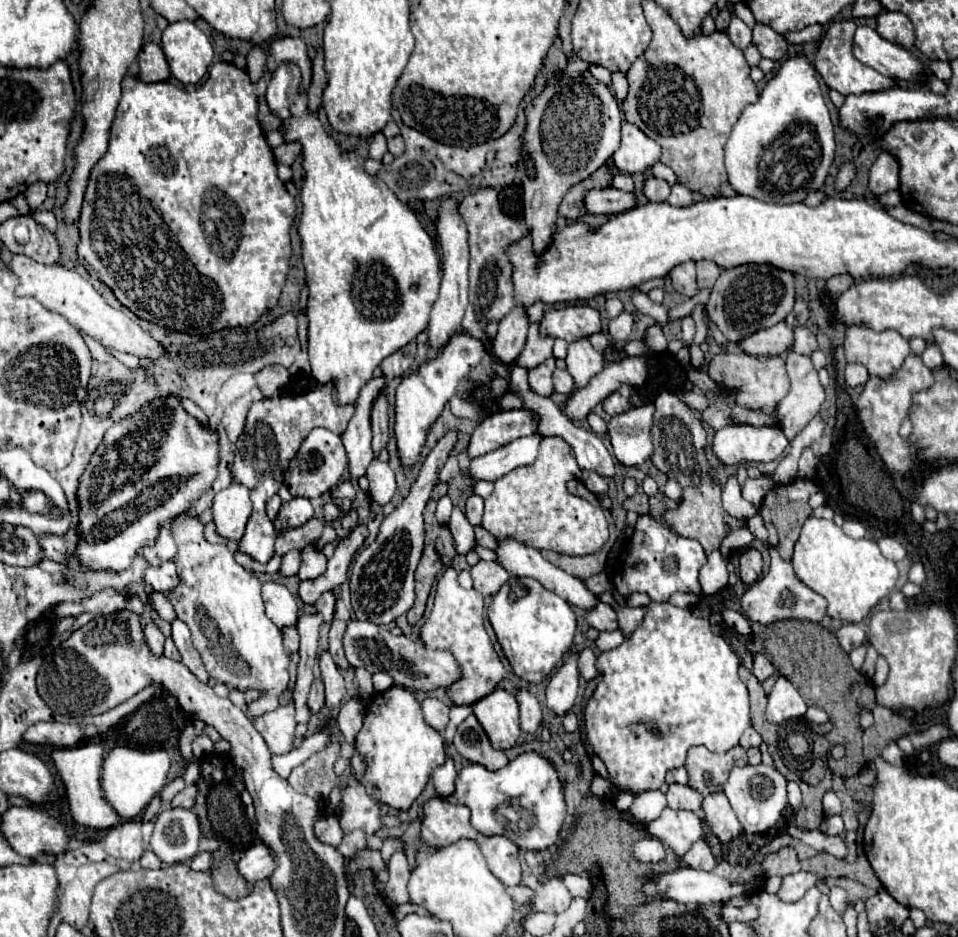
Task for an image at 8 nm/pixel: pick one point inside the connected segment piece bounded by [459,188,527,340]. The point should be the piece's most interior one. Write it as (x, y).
(490, 230)

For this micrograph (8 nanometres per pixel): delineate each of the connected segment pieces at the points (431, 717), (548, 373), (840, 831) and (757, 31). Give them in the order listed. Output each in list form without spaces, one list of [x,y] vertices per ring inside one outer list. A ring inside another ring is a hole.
[[[424,698],[422,700],[422,712],[424,720],[438,732],[444,732],[448,726],[448,706],[442,700],[436,698]]]
[[[548,358],[546,362],[538,364],[528,372],[528,384],[532,392],[540,396],[550,396],[554,392],[552,388],[552,372],[554,372],[554,358]]]
[[[840,815],[825,817],[821,823],[820,830],[828,835],[843,835],[845,833],[844,822]]]
[[[756,24],[752,32],[752,44],[760,50],[764,58],[772,58],[772,60],[784,58],[788,52],[788,42],[778,32],[774,32],[764,24]]]

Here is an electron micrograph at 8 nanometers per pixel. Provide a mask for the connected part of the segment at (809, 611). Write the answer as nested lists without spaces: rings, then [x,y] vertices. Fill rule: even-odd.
[[[760,506],[756,508],[756,514],[752,518],[748,518],[748,530],[762,542],[768,546],[770,552],[770,570],[766,576],[762,576],[758,582],[754,582],[746,594],[742,596],[742,612],[750,618],[756,620],[760,624],[772,624],[778,620],[786,620],[786,618],[798,618],[798,620],[810,620],[810,622],[820,622],[826,616],[826,598],[816,594],[814,590],[810,590],[806,584],[802,584],[794,570],[792,564],[782,560],[782,556],[778,556],[778,550],[768,542],[768,530],[764,526],[762,514],[760,514]]]

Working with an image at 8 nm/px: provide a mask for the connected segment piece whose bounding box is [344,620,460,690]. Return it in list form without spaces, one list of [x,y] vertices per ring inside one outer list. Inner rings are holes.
[[[350,620],[350,624],[346,626],[344,650],[352,666],[366,668],[370,674],[374,674],[376,670],[378,672],[384,670],[404,688],[414,688],[414,690],[446,688],[460,676],[460,668],[450,652],[430,650],[422,642],[414,642],[406,636],[394,636],[386,628],[362,620]]]

